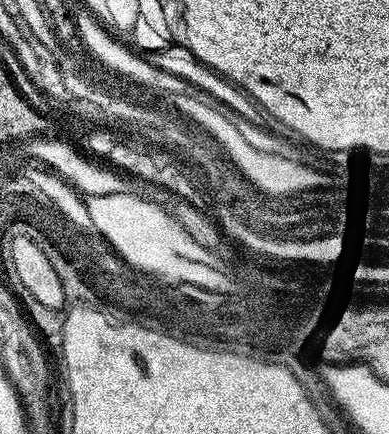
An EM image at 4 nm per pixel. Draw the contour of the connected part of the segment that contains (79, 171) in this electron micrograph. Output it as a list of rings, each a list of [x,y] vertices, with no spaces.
[[[32,139],[27,142],[27,156],[33,162],[41,161],[41,166],[47,167],[53,174],[59,175],[76,191],[85,198],[92,196],[112,196],[112,195],[134,195],[146,199],[146,203],[154,203],[162,207],[165,212],[177,221],[179,217],[186,219],[185,231],[198,243],[202,248],[214,248],[218,243],[218,227],[215,222],[204,214],[196,206],[192,206],[186,199],[180,198],[172,193],[166,186],[160,186],[158,183],[147,181],[146,178],[133,175],[125,175],[107,164],[95,165],[92,161],[87,161],[85,154],[75,145],[67,140],[61,141],[42,141],[46,139]]]

